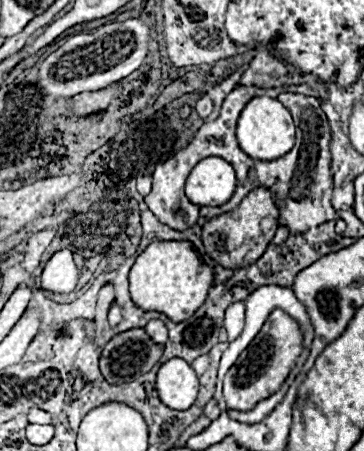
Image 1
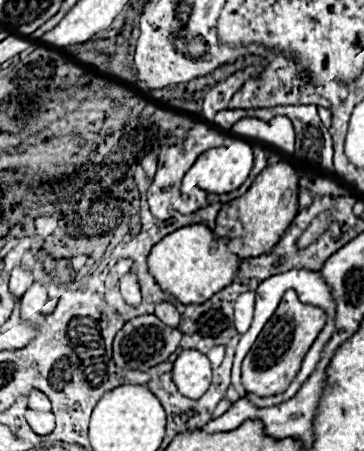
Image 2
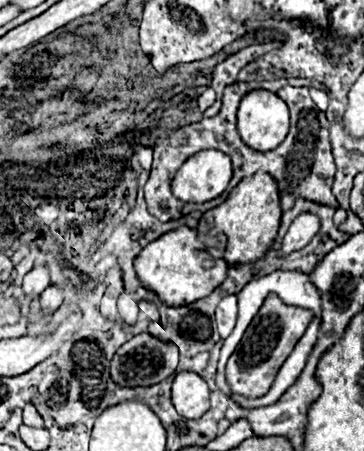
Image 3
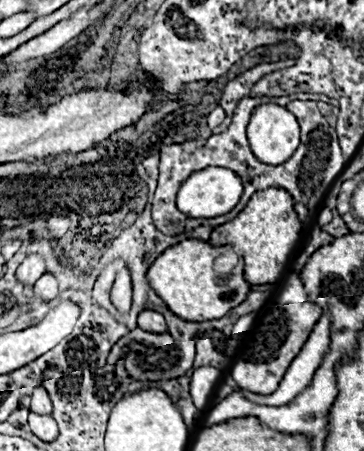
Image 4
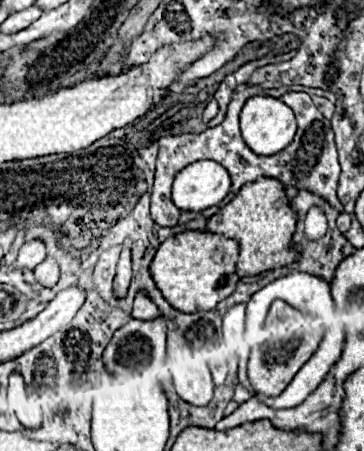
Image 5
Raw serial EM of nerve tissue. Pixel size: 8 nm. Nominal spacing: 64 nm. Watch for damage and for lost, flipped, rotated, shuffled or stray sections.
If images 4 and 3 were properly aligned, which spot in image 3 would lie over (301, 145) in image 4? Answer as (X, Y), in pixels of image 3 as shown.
(292, 128)

